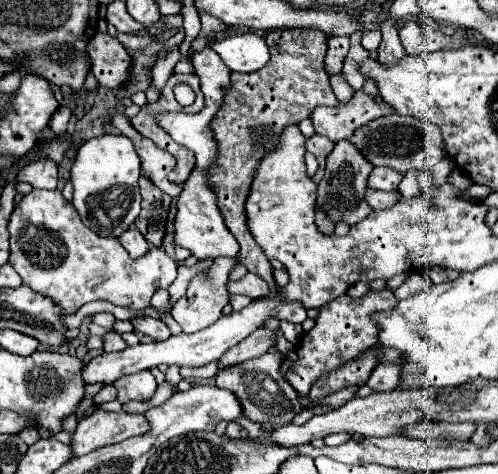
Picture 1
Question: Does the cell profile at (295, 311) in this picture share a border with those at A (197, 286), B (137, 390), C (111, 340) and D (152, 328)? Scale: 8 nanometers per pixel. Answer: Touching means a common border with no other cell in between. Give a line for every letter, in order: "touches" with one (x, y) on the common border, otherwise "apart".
A: touches (202, 328)
B: touches (129, 374)
C: touches (115, 351)
D: touches (163, 339)

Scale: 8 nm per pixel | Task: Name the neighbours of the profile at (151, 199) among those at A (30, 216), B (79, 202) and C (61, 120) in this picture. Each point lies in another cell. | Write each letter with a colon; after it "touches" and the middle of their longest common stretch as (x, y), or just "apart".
A: touches (156, 246)
B: touches (140, 200)
C: apart

